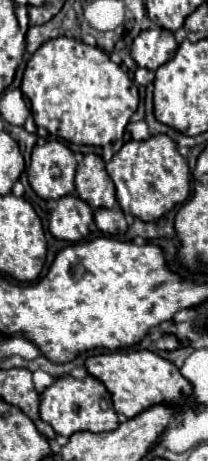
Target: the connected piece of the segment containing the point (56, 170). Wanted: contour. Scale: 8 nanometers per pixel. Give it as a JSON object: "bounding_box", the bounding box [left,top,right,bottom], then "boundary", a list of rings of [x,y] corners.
{"bounding_box":[27,140,75,200],"boundary":[[[59,140],[35,146],[27,170],[29,184],[43,200],[59,200],[75,192],[75,156]]]}

